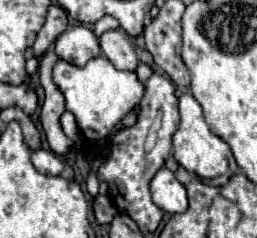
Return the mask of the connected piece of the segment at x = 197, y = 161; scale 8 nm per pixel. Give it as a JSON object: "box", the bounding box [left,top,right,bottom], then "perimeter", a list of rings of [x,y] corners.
{"box":[173,93,239,187],"perimeter":[[[183,93],[179,97],[179,115],[181,115],[181,123],[179,123],[179,127],[177,127],[175,135],[173,135],[175,159],[191,175],[197,175],[205,183],[215,185],[215,187],[217,185],[225,185],[229,181],[229,177],[239,171],[237,161],[235,161],[233,153],[231,153],[231,147],[209,129],[209,125],[203,119],[201,105],[195,101],[195,97],[191,93]]]}

